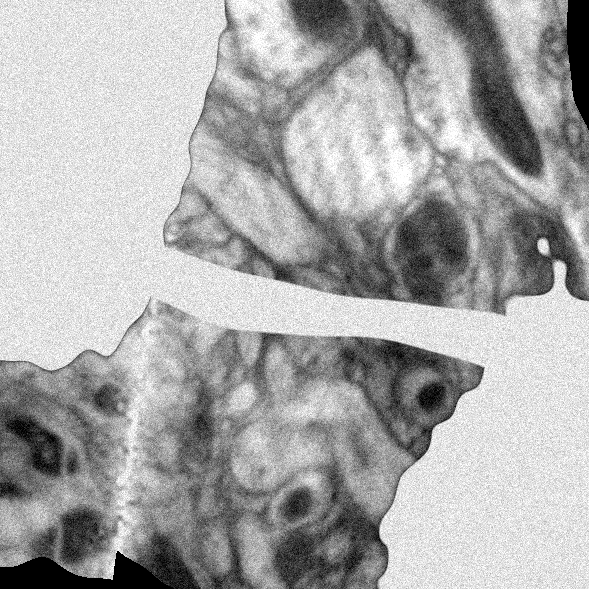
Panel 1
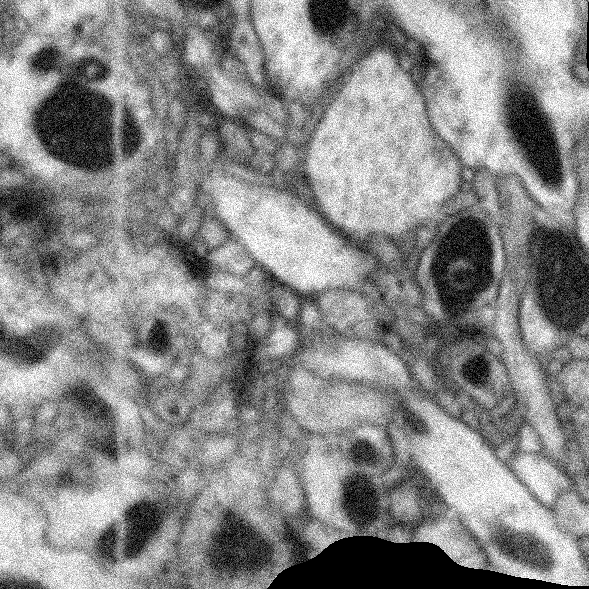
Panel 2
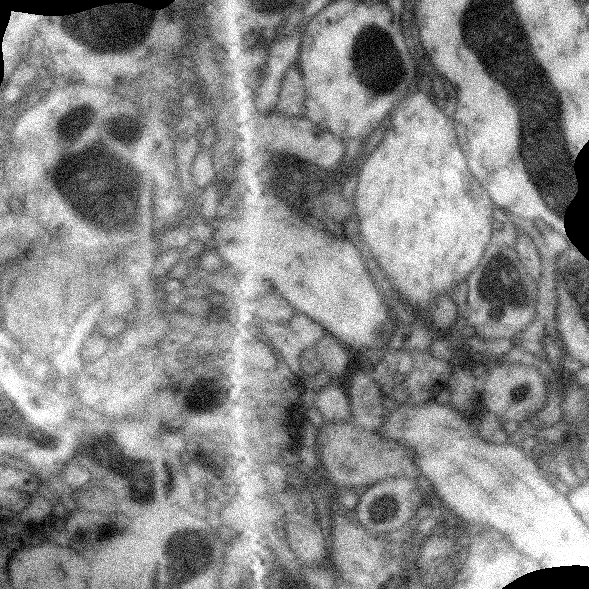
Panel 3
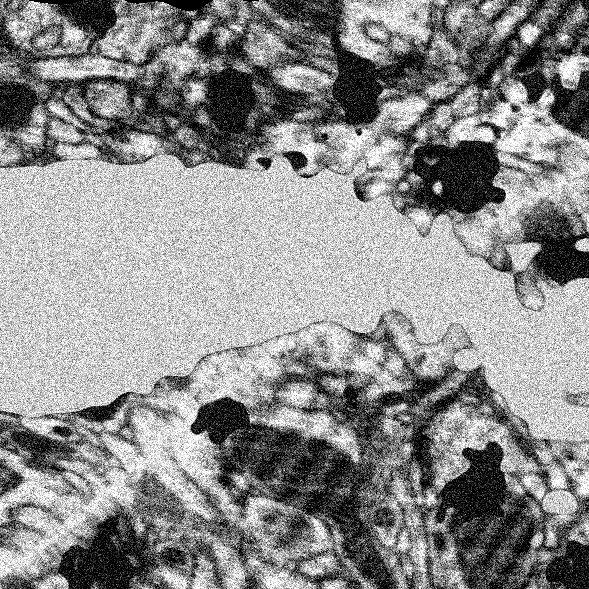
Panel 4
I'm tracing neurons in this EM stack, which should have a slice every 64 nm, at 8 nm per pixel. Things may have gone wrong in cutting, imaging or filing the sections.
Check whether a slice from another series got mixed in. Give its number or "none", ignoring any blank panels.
4

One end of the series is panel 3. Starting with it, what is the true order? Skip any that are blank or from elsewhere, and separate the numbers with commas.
3, 1, 2

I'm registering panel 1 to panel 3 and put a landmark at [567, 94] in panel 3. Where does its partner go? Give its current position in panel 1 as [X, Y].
[514, 39]

